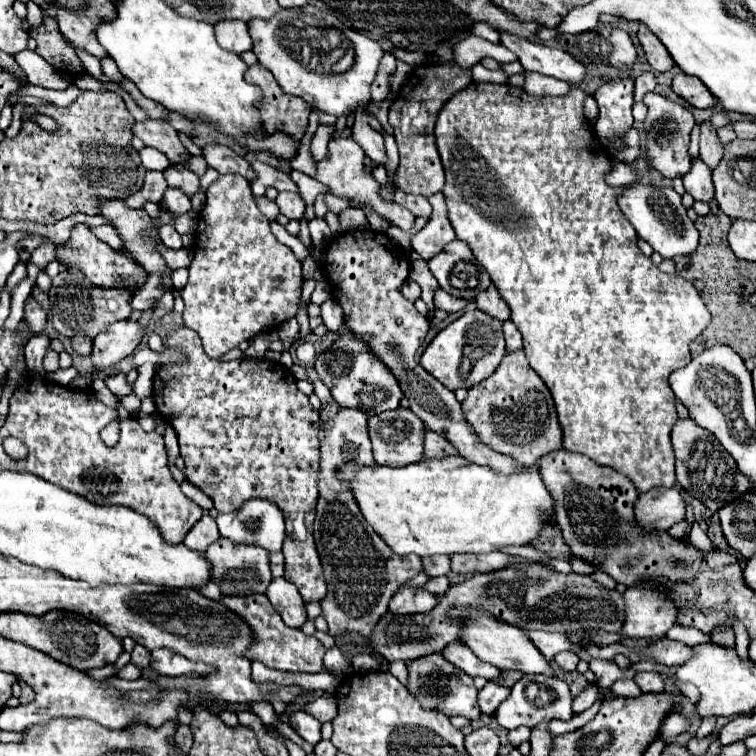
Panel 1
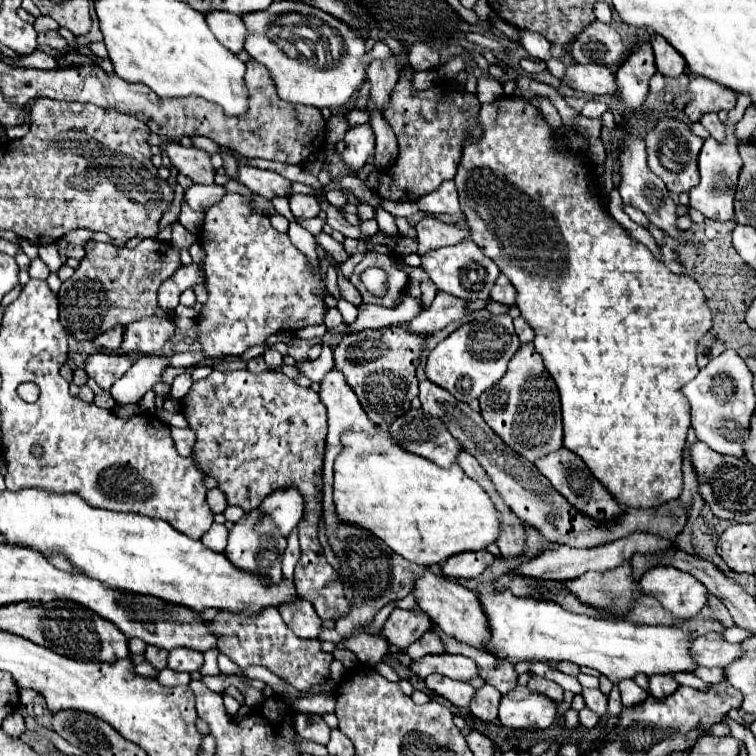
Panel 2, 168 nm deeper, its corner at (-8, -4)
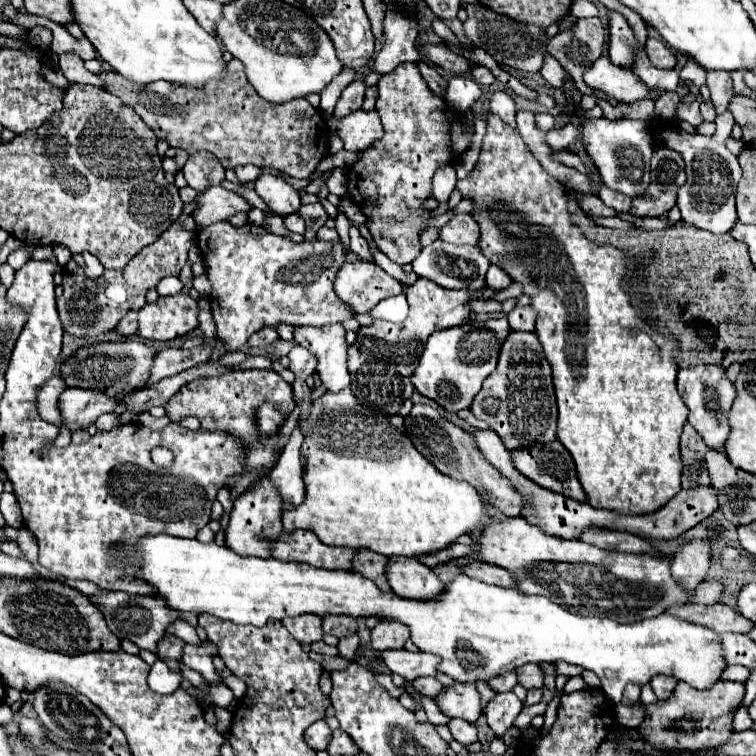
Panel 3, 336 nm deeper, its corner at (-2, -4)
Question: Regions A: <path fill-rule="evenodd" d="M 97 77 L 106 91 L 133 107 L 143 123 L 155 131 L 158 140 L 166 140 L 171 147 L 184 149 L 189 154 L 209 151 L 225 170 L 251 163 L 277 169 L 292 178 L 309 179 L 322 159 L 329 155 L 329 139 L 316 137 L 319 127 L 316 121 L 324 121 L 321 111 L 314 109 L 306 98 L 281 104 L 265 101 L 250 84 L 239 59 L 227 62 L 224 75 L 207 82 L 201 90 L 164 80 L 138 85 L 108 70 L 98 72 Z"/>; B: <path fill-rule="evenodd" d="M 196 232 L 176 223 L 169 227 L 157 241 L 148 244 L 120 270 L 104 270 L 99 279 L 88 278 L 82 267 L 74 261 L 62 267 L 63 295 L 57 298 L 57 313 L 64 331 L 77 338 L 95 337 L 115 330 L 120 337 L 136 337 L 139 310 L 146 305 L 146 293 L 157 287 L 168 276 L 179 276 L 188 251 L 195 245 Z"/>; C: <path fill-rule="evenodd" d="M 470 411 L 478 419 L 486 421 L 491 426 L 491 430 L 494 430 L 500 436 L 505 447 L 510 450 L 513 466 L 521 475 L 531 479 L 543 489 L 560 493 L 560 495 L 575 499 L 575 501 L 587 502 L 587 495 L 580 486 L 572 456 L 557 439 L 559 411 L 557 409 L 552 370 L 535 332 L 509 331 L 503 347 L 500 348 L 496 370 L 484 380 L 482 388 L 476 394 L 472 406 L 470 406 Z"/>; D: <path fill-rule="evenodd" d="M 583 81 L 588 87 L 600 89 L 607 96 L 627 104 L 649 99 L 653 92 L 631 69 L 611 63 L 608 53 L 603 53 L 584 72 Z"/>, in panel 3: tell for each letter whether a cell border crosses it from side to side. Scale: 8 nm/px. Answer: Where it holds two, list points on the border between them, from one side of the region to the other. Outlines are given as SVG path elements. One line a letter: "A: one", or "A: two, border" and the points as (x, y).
A: one
B: two, border (138, 310), (136, 308), (131, 309), (115, 326), (115, 329)
C: two, border (556, 439), (543, 443), (535, 442), (529, 446), (510, 450)
D: one

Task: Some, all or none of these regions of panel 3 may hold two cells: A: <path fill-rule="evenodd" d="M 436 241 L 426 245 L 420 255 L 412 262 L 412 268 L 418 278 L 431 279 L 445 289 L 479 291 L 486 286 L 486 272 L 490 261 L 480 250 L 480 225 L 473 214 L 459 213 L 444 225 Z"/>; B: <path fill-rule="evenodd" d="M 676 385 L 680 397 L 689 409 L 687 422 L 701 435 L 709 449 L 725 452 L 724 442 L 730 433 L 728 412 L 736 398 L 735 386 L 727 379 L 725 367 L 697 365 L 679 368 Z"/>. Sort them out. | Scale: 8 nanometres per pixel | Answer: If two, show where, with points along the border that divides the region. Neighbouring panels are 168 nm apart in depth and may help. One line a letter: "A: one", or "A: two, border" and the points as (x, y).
A: two, border (439, 238), (454, 244), (468, 243), (478, 246)
B: one

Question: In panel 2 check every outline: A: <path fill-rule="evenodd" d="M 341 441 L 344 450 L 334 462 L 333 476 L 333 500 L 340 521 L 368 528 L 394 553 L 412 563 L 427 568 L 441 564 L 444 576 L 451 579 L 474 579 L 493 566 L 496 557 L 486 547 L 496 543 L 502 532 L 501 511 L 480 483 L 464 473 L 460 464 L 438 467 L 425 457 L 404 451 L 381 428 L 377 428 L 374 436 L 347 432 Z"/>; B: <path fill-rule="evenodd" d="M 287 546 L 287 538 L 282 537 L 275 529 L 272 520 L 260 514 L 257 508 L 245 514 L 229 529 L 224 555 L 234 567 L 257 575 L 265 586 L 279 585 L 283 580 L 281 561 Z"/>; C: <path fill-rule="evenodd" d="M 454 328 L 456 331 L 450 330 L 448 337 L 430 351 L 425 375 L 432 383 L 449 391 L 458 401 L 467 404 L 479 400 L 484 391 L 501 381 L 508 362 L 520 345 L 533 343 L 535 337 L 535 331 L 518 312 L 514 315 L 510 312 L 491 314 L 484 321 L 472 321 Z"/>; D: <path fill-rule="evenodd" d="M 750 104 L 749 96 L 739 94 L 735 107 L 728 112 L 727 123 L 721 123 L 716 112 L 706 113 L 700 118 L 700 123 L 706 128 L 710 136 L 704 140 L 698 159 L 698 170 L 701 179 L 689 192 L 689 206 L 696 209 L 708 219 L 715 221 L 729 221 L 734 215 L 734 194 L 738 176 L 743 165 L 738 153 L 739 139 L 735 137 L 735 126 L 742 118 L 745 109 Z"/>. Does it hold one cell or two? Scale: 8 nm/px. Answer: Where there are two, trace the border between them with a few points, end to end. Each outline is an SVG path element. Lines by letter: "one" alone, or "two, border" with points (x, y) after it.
A: two, border (485, 550), (479, 549), (452, 554), (440, 563)
B: one
C: two, border (513, 315), (512, 324), (514, 332), (521, 343)
D: two, border (725, 124), (726, 133), (722, 141), (719, 142), (710, 136)

